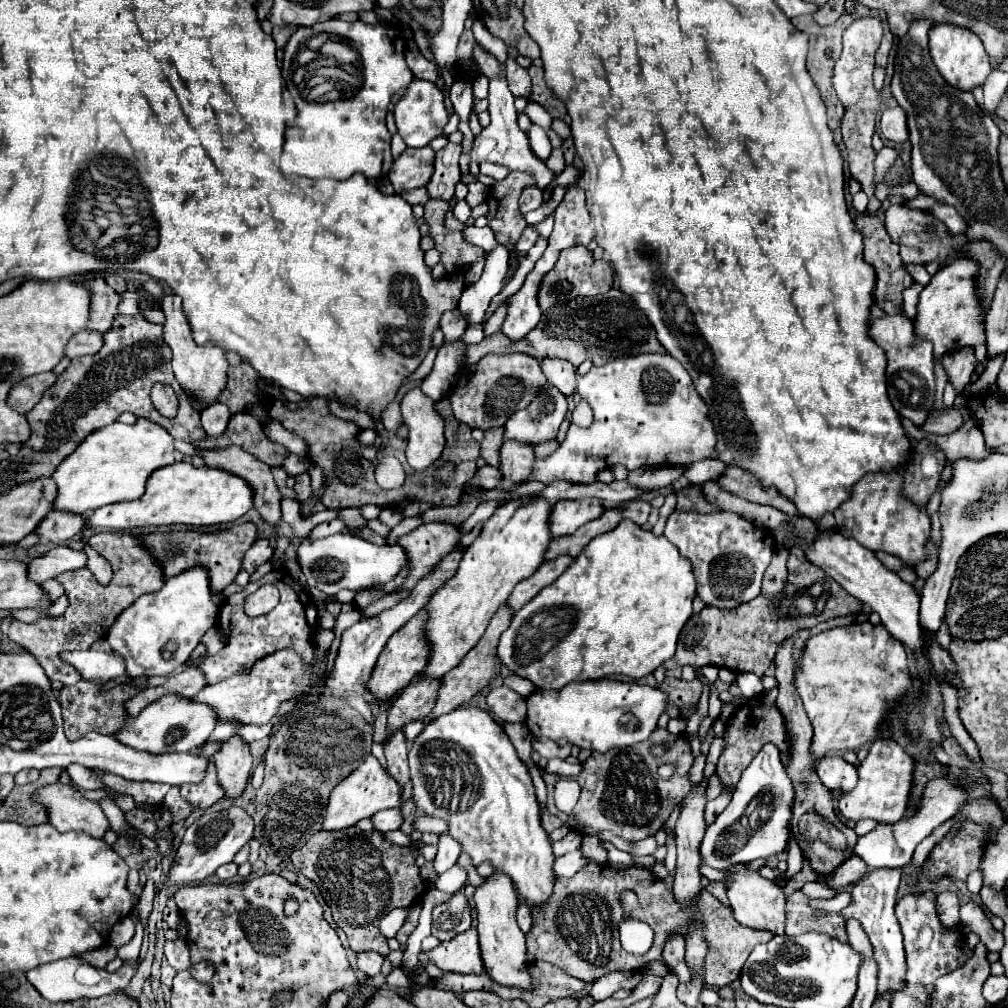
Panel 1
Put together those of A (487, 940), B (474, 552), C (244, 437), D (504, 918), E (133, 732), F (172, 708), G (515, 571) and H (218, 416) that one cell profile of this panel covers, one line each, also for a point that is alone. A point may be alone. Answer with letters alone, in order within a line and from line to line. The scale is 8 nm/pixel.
A D
B G
C
E F
H

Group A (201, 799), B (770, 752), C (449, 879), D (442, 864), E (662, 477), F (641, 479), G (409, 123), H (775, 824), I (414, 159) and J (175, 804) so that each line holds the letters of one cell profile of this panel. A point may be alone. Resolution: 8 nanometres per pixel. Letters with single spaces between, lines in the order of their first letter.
A
B H
C
D
E F
G
I
J

